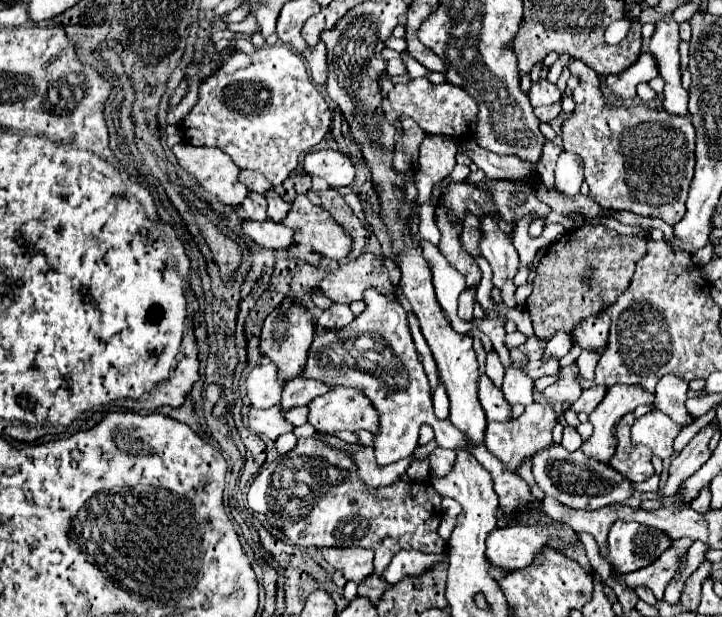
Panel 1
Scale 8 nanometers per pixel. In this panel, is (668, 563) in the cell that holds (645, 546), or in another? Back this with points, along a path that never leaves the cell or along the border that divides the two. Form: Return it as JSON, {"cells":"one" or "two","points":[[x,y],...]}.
{"cells":"two","points":[[633,572],[654,564],[655,560],[658,560],[659,556],[662,556],[663,552],[666,552],[672,545]]}

